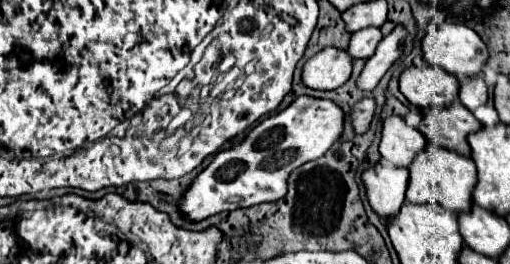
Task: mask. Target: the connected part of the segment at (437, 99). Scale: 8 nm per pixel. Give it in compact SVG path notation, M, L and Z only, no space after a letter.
M409 66L399 76L401 94L417 108L439 108L451 104L459 94L459 80L439 66Z

